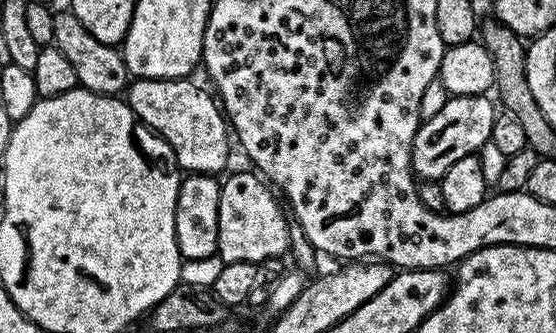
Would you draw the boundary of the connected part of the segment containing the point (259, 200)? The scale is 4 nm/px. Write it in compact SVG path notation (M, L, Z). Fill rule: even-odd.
M257 173L254 174L234 174L227 182L221 183L217 255L223 263L266 264L274 260L270 258L278 258L289 251L290 222L284 213L283 203L276 197L275 191Z

